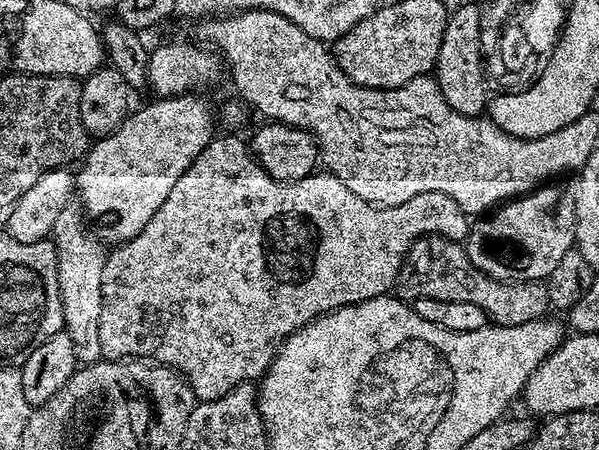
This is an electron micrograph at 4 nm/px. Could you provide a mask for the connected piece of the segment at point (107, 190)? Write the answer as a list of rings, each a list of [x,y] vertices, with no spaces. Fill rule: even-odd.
[[[185,93],[183,95],[170,95],[167,97],[156,97],[145,105],[141,111],[133,110],[128,118],[124,120],[124,124],[117,131],[97,138],[95,142],[89,146],[86,154],[83,156],[82,162],[79,164],[80,175],[75,176],[74,187],[78,192],[79,201],[84,209],[84,214],[96,227],[99,238],[108,245],[119,245],[130,241],[138,233],[142,233],[142,229],[146,229],[146,221],[150,221],[150,217],[154,217],[154,213],[158,213],[158,209],[162,209],[162,201],[166,201],[166,197],[170,197],[170,189],[174,189],[174,185],[178,182],[178,177],[182,177],[182,173],[186,173],[186,169],[190,169],[190,165],[200,156],[206,149],[206,145],[214,138],[214,130],[212,131],[212,111],[208,108],[208,103],[204,99],[199,99],[199,94]]]

